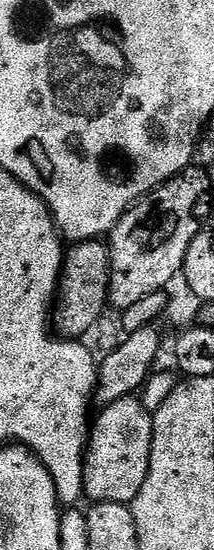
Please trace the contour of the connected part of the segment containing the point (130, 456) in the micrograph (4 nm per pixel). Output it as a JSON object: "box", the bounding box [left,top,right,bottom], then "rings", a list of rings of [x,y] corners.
{"box":[84,398,152,505],"rings":[[[129,398],[113,404],[105,404],[99,409],[100,417],[95,417],[88,433],[88,446],[84,453],[84,494],[92,502],[118,502],[131,505],[146,482],[150,470],[150,450],[152,449],[152,412],[139,404],[139,399]]]}

